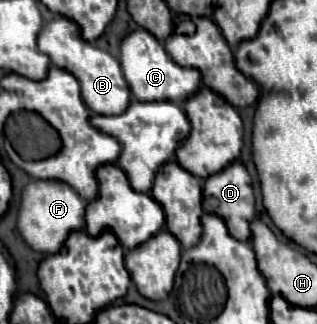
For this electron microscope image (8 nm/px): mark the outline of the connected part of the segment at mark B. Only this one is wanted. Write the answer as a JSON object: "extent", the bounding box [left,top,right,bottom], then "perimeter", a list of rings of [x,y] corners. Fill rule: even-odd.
{"extent":[37,16,131,116],"perimeter":[[[63,16],[51,20],[49,24],[45,24],[45,28],[41,28],[37,44],[41,52],[45,52],[57,68],[65,68],[67,72],[73,72],[73,76],[77,76],[81,84],[81,98],[91,108],[91,112],[105,116],[125,112],[125,108],[131,102],[131,90],[123,78],[118,58],[99,48],[95,42],[85,42],[81,38],[81,28],[73,20]]]}

